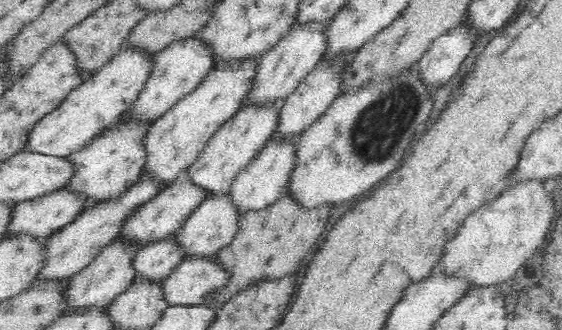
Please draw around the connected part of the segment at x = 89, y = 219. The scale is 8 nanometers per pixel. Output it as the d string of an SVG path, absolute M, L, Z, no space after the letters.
M138 179L138 183L124 193L119 200L108 201L104 205L88 205L68 225L43 239L44 254L41 255L41 266L35 275L35 283L37 281L68 281L84 267L88 267L88 264L96 259L96 255L116 239L128 211L135 208L136 204L148 201L162 189L164 187L157 187L154 182Z

